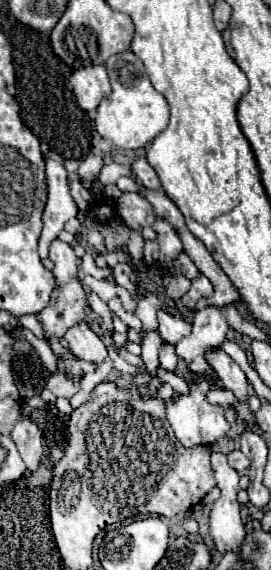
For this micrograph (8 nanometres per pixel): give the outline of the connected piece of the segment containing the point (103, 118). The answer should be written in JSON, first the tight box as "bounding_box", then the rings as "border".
{"bounding_box":[97,51,169,149],"border":[[[121,51],[107,59],[105,63],[109,81],[111,81],[111,95],[103,99],[97,107],[97,131],[103,139],[109,139],[113,145],[121,149],[139,149],[151,143],[169,123],[169,107],[165,97],[153,89],[145,65],[133,51]]]}

